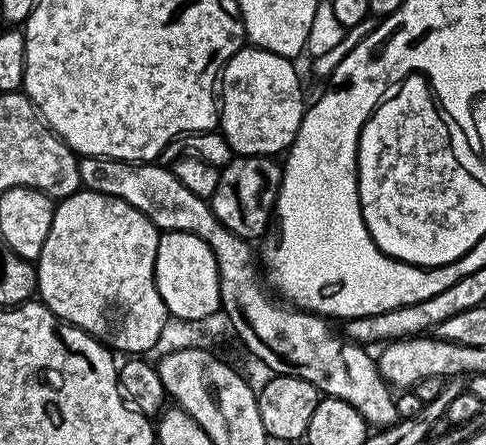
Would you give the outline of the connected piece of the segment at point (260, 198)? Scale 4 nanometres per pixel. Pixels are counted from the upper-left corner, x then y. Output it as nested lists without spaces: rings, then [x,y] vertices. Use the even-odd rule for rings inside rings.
[[[234,156],[233,160],[216,174],[217,186],[213,189],[213,197],[211,196],[211,204],[213,213],[223,223],[223,227],[227,227],[235,235],[239,235],[243,239],[254,239],[253,237],[261,237],[265,233],[265,228],[270,228],[271,222],[275,217],[277,208],[277,192],[281,186],[282,166],[276,165],[273,157],[242,157]]]

